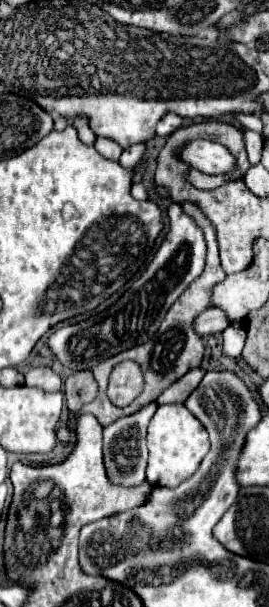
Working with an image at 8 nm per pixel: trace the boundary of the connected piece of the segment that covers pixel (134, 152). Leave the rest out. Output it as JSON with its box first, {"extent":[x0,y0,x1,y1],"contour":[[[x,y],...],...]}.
{"extent":[118,143,144,169],"contour":[[[138,143],[138,145],[134,145],[134,147],[128,147],[128,149],[120,155],[118,163],[120,163],[124,169],[132,169],[132,167],[140,161],[142,153],[144,153],[144,145],[142,145],[142,143]]]}

